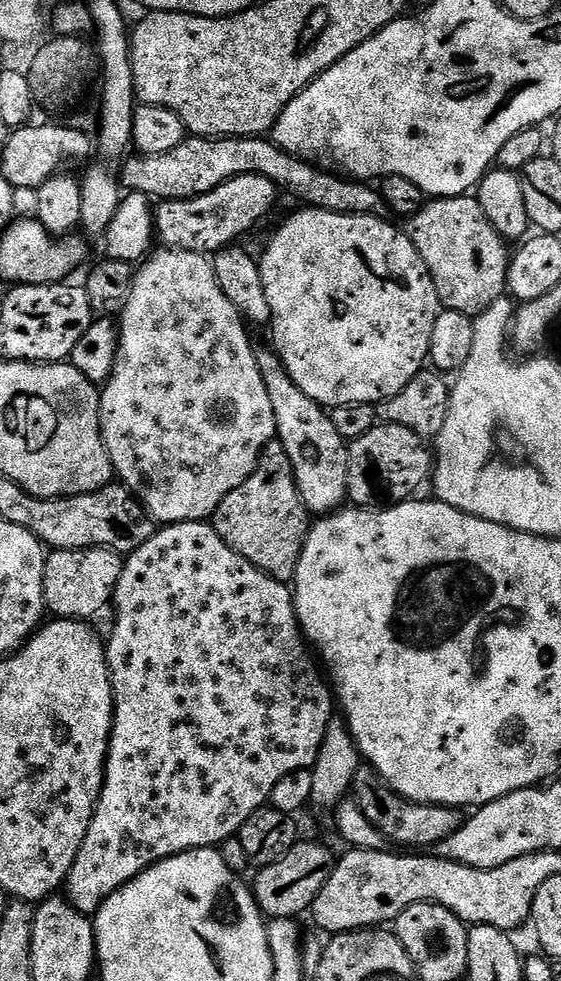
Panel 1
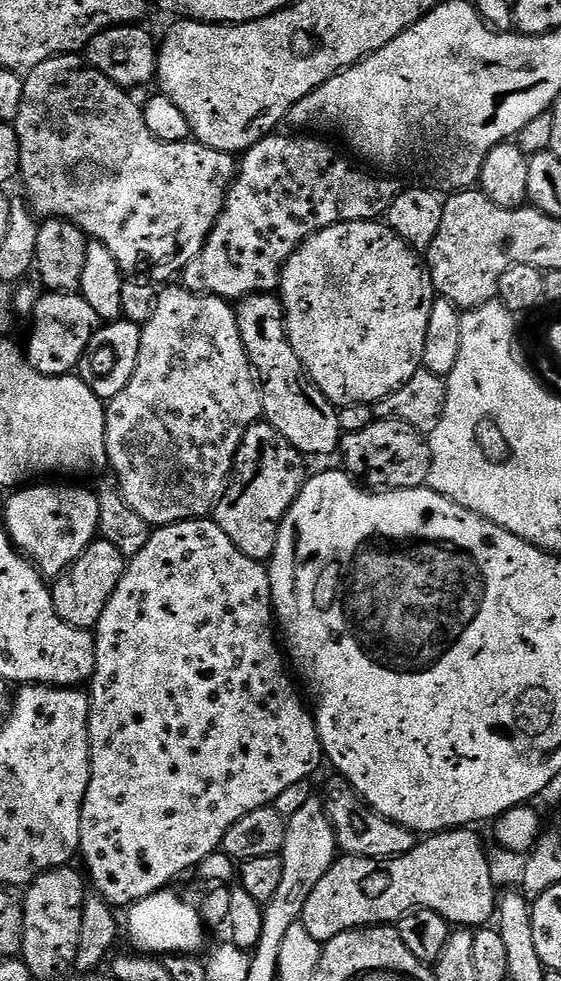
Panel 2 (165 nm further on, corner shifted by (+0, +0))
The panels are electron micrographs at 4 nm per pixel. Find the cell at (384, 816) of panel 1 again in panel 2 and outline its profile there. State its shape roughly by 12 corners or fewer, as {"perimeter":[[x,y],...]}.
{"perimeter":[[343,776],[325,786],[337,849],[387,860],[417,833],[375,812]]}

